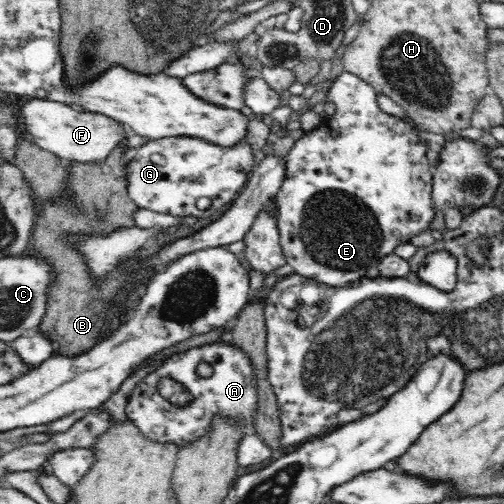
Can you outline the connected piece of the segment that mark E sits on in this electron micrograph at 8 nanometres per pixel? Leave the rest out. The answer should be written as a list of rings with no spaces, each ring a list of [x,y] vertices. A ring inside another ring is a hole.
[[[342,71],[332,83],[332,87],[328,89],[327,100],[336,105],[336,113],[326,117],[314,130],[307,131],[303,138],[296,141],[294,147],[288,152],[285,157],[285,177],[274,198],[274,203],[280,211],[276,219],[279,243],[287,263],[292,266],[295,274],[299,274],[316,284],[338,287],[356,281],[362,276],[376,276],[376,274],[367,274],[367,268],[376,266],[396,246],[408,243],[412,236],[428,229],[429,223],[435,216],[431,199],[433,171],[428,162],[428,142],[416,131],[420,128],[419,125],[416,122],[410,122],[410,120],[404,120],[400,116],[392,116],[392,114],[386,114],[380,110],[377,104],[377,93],[370,87],[370,84],[366,84],[353,74]]]

